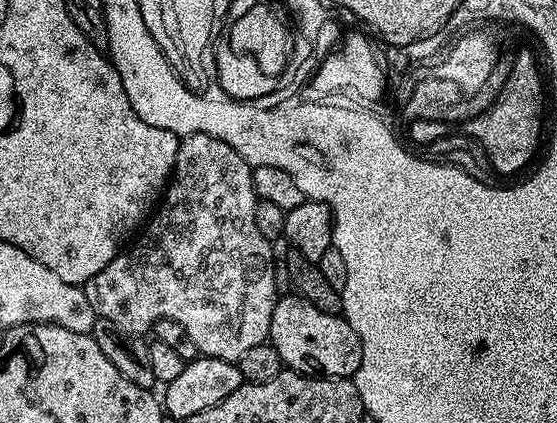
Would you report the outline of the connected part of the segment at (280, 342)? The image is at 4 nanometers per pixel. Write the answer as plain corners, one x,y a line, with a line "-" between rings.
300,295
279,296
274,303
269,344
280,351
283,366
307,377
348,377
360,367
362,348
356,331
346,318
337,313
325,313

